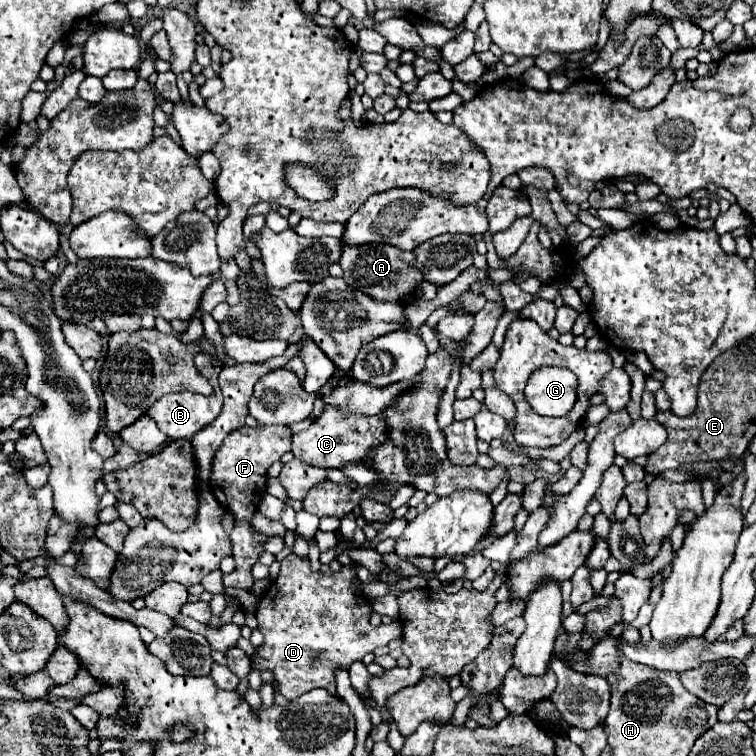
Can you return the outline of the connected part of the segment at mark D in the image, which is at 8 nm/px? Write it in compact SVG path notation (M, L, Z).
M290 554L281 561L280 574L270 584L266 594L260 598L258 604L258 630L264 634L264 644L258 648L256 656L252 658L252 664L258 670L274 670L274 676L278 680L278 690L288 700L296 700L302 694L306 694L310 688L326 688L330 694L336 694L336 682L334 682L334 670L336 668L348 668L352 662L362 660L368 652L374 652L378 646L386 646L390 640L400 638L398 626L388 626L388 630L382 630L382 626L372 628L368 618L372 612L372 606L366 598L356 596L354 584L358 584L356 574L352 568L342 566L340 572L332 572L330 576L322 572L314 572L306 558L298 558L296 554Z

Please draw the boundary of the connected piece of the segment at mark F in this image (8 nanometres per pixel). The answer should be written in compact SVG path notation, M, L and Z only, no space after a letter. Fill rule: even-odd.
M258 426L258 428L240 428L236 434L230 434L218 452L214 454L212 460L212 474L210 474L210 488L214 498L220 502L222 508L226 508L234 516L236 532L230 534L232 544L234 544L234 560L236 560L236 570L232 574L224 574L224 586L236 586L250 590L254 584L252 576L252 566L258 562L260 554L264 554L264 544L270 536L252 532L252 516L258 510L258 504L262 496L266 494L266 470L280 460L282 454L290 452L290 428L288 426ZM264 486L264 492L262 492Z

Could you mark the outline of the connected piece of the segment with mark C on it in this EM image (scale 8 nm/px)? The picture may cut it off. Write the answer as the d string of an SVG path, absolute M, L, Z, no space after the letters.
M326 406L324 412L312 426L300 434L292 436L292 454L318 468L338 468L342 470L350 462L368 464L368 452L388 440L388 426L378 416L362 416L362 414L344 414L338 408Z

